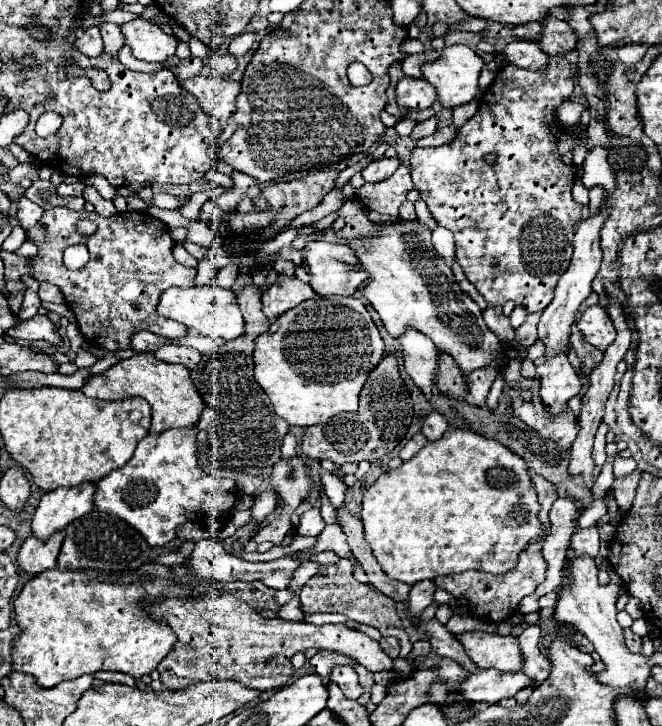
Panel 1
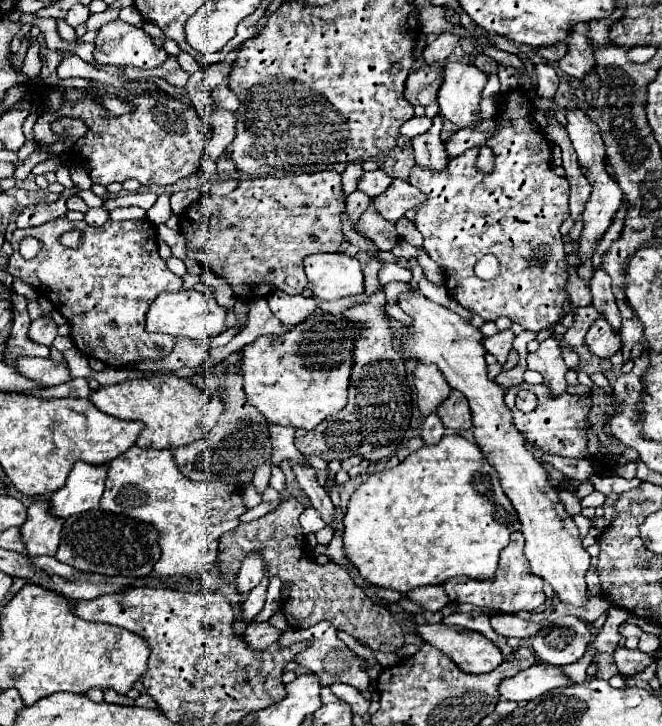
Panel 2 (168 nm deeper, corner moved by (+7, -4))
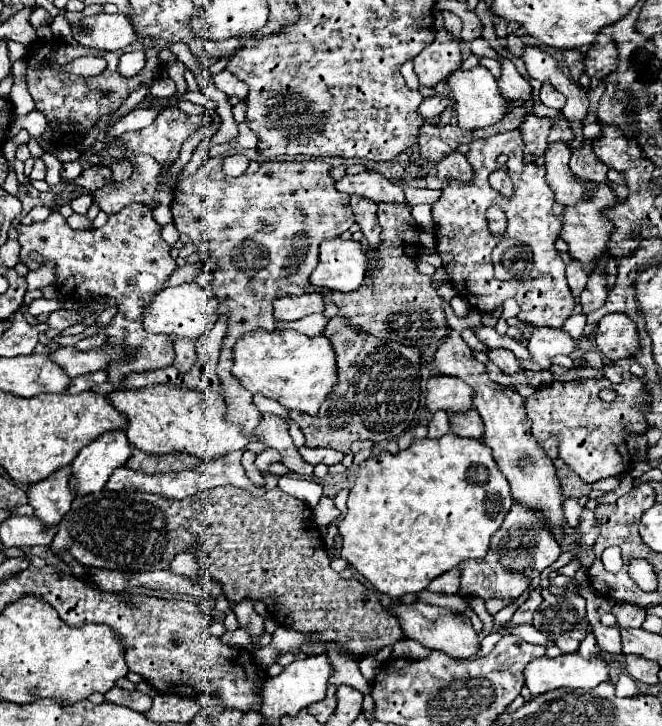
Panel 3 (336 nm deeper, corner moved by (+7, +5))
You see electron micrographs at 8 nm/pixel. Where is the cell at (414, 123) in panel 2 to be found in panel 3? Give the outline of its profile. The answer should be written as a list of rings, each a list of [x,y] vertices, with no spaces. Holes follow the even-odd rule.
[[[433,94],[431,98],[427,98],[421,106],[419,106],[419,116],[427,122],[427,120],[431,120],[433,116],[437,116],[437,114],[441,114],[447,106],[451,106],[453,104],[453,100],[451,100],[451,96],[437,96],[437,94]]]

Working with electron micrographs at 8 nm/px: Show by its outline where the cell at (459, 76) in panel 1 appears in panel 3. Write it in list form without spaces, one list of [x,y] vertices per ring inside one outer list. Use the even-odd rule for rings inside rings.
[[[475,66],[473,70],[455,70],[449,78],[449,96],[455,98],[455,114],[459,120],[459,126],[465,130],[479,130],[479,128],[487,128],[491,124],[497,124],[499,120],[503,120],[507,116],[507,112],[511,110],[511,102],[507,98],[503,98],[497,80],[493,78],[493,74],[487,68]]]

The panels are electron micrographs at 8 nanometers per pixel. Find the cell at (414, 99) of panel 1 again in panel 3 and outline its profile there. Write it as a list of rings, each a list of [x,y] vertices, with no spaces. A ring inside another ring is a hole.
[[[445,29],[438,30],[435,39],[413,60],[421,86],[435,86],[461,66],[459,40]]]

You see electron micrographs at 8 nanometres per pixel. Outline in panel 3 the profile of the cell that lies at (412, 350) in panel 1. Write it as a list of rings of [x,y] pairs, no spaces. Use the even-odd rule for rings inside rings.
[[[433,376],[427,382],[427,408],[431,412],[467,412],[473,408],[471,386],[463,384],[459,378]]]

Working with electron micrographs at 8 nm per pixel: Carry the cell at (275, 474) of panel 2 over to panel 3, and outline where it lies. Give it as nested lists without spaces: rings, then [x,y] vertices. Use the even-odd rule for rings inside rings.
[[[281,476],[279,478],[279,488],[303,502],[307,502],[311,508],[317,506],[319,498],[321,498],[321,486],[317,482],[304,479],[289,478],[289,476]]]

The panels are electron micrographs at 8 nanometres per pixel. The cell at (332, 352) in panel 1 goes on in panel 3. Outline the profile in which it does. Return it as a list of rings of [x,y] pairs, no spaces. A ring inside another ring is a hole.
[[[265,330],[247,332],[233,346],[231,372],[251,394],[263,394],[277,400],[287,410],[297,408],[309,416],[319,412],[321,402],[337,382],[335,352],[331,342],[325,336],[307,338],[295,330],[275,330],[271,334]]]

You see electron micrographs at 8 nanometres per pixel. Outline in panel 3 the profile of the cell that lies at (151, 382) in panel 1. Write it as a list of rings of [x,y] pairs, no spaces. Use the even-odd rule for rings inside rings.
[[[157,384],[139,390],[117,390],[109,394],[109,400],[127,416],[125,434],[129,442],[147,454],[161,456],[185,452],[201,460],[211,460],[233,450],[247,450],[247,436],[243,434],[243,428],[225,420],[227,404],[221,394]]]

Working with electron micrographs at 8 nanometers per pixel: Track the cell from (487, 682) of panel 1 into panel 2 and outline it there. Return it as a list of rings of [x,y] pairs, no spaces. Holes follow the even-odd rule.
[[[535,663],[531,669],[523,669],[515,677],[509,677],[499,685],[499,695],[503,701],[531,701],[549,689],[571,685],[569,679],[555,665]]]

